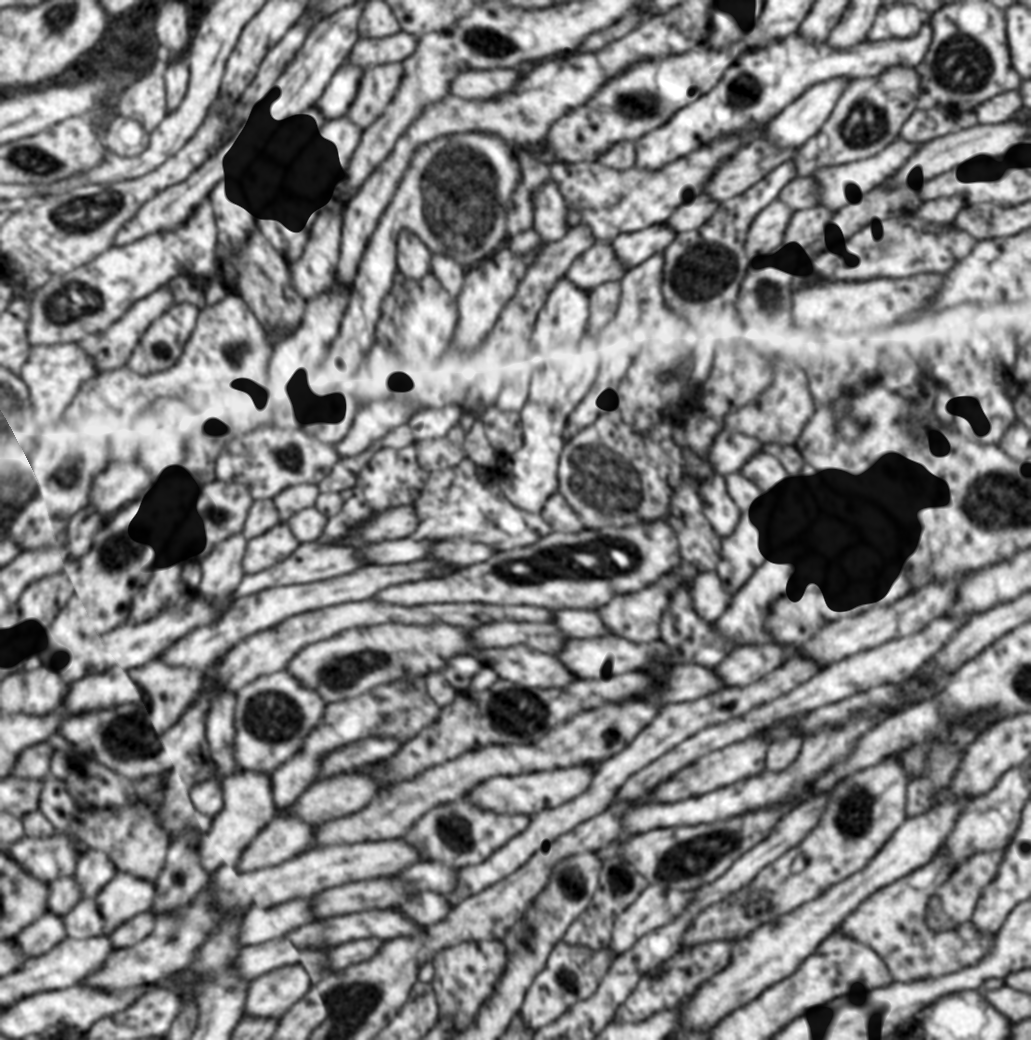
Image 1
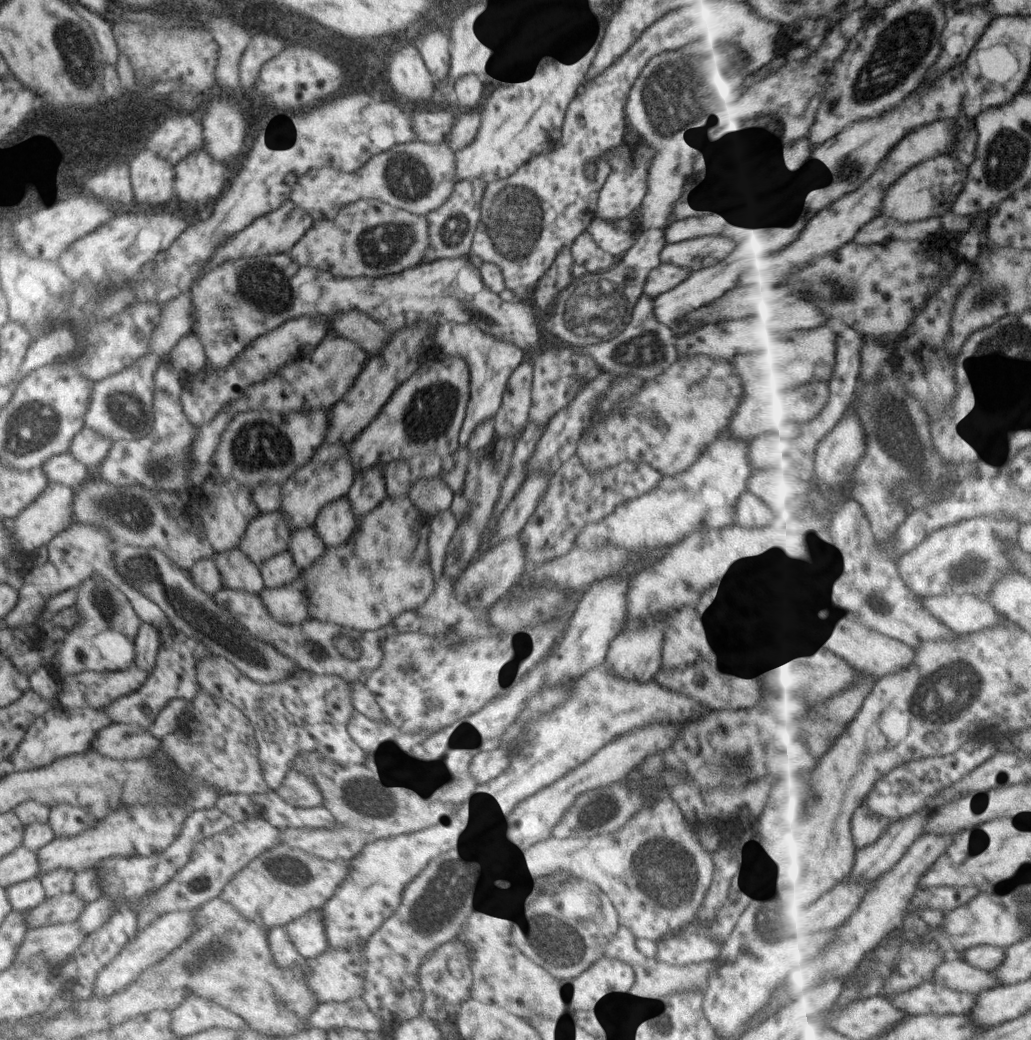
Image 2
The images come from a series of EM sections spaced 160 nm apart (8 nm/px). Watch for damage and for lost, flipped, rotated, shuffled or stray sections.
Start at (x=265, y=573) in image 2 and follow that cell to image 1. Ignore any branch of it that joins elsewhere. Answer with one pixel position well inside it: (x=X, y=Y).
(x=270, y=550)

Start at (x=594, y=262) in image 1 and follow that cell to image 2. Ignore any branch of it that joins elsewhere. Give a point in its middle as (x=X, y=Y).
(x=699, y=253)

